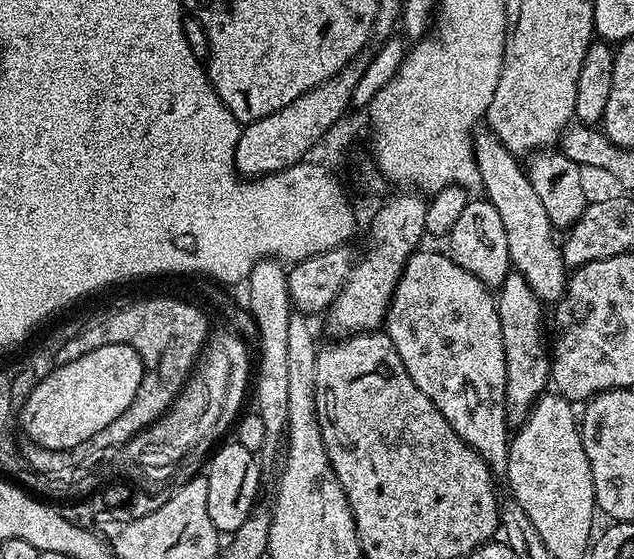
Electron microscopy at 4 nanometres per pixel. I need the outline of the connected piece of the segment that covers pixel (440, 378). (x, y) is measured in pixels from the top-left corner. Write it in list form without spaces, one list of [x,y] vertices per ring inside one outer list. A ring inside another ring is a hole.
[[[419,249],[406,262],[404,272],[398,278],[396,284],[396,292],[390,301],[390,307],[386,313],[384,323],[384,333],[395,344],[396,350],[400,354],[400,360],[404,363],[405,371],[412,378],[412,382],[416,384],[416,388],[420,389],[424,395],[428,396],[440,413],[452,425],[453,430],[468,443],[468,445],[481,456],[488,464],[490,471],[495,477],[503,477],[507,472],[510,439],[510,423],[507,419],[505,386],[506,382],[506,362],[504,358],[504,337],[501,335],[500,316],[497,314],[497,301],[492,293],[491,287],[485,286],[480,280],[476,280],[476,276],[472,276],[472,272],[464,272],[464,268],[460,268],[460,264],[456,264],[450,258],[449,253],[442,252],[437,254],[434,250]]]

